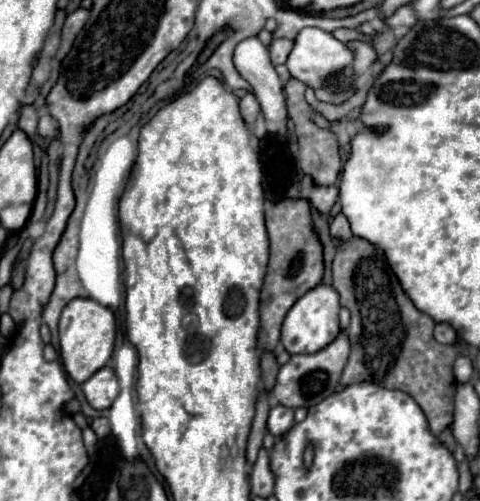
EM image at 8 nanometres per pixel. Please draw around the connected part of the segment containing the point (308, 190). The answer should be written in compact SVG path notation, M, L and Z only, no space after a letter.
M303 177L303 197L309 199L313 209L327 215L337 201L337 187L317 187L311 177Z

